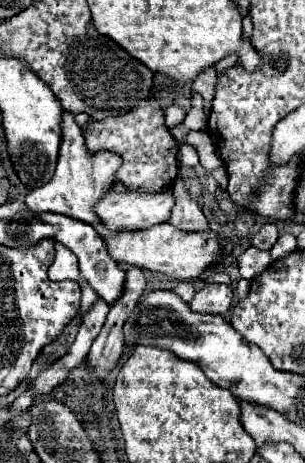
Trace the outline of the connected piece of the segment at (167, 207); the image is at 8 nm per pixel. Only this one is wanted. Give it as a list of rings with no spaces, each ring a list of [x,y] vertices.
[[[171,189],[149,195],[137,191],[111,191],[109,195],[103,195],[93,211],[113,233],[139,231],[149,229],[157,223],[165,223],[169,219],[173,203],[175,199]]]

